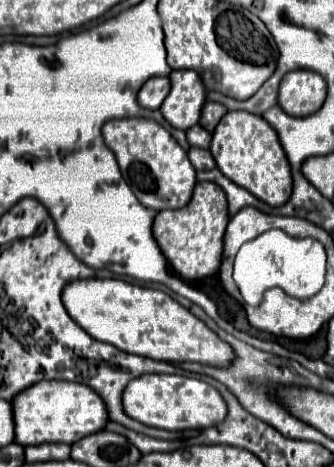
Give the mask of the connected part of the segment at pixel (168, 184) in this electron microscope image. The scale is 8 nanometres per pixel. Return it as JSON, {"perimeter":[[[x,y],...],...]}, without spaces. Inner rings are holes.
{"perimeter":[[[122,118],[108,120],[102,126],[106,146],[116,154],[124,180],[130,184],[136,198],[156,212],[166,208],[184,208],[198,184],[196,170],[188,160],[186,150],[172,138],[172,134],[150,118]]]}

